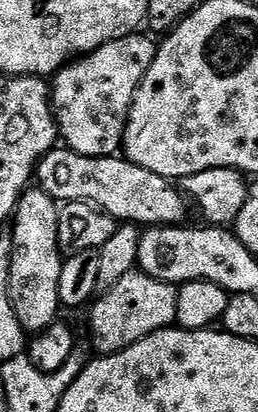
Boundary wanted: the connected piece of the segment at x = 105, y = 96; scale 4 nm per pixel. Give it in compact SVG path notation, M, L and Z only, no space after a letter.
M135 33L125 35L116 41L108 41L100 45L100 49L90 51L87 55L75 58L61 67L53 76L50 88L50 103L54 107L54 120L58 126L61 142L70 150L84 157L117 156L122 151L122 138L126 132L126 118L134 100L140 81L148 73L158 48L149 34Z

